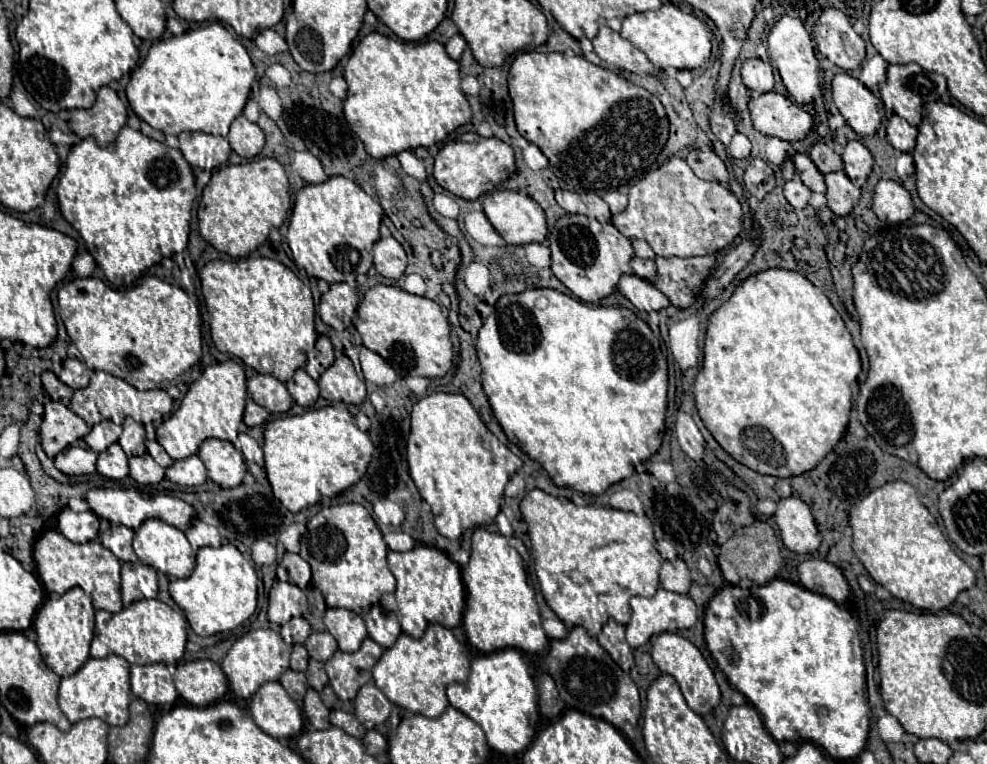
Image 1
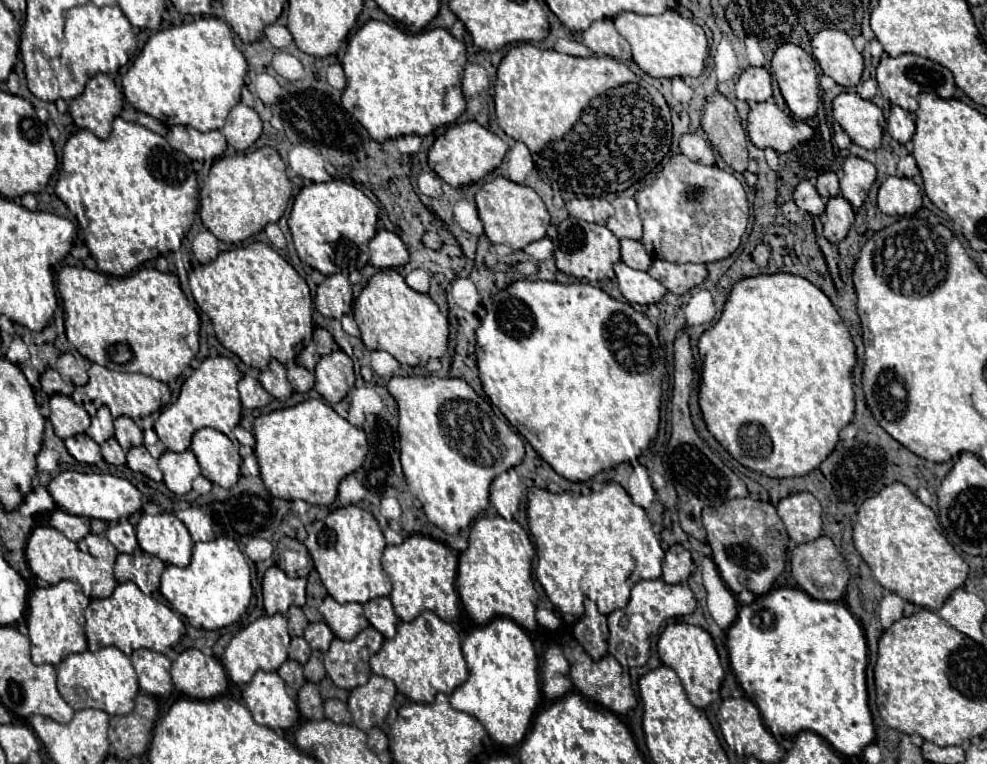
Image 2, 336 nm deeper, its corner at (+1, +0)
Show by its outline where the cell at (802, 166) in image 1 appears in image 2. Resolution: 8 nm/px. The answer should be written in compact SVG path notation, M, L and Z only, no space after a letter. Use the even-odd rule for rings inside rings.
M802 180L796 186L796 190L794 190L794 202L800 204L800 208L804 208L804 212L808 212L808 214L820 216L824 212L824 202L822 202L820 194L816 192L816 188L808 180Z

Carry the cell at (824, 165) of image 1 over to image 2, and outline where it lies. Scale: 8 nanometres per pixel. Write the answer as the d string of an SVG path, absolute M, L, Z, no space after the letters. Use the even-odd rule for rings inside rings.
M826 172L826 174L820 174L818 176L818 182L816 182L816 190L818 194L828 200L832 196L838 196L840 194L840 188L838 188L838 178L834 172Z

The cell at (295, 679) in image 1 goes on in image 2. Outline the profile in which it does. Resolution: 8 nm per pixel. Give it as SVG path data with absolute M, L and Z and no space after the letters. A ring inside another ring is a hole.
M286 660L280 668L278 668L278 674L282 676L282 680L294 688L294 690L300 690L302 684L306 682L304 680L304 674L302 674L302 664L298 664L296 660Z

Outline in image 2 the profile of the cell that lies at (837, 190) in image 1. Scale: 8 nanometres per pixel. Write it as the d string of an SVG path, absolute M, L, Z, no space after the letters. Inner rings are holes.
M830 198L826 202L826 216L824 216L824 236L828 242L836 244L846 238L850 226L854 222L854 210L852 206L842 198Z

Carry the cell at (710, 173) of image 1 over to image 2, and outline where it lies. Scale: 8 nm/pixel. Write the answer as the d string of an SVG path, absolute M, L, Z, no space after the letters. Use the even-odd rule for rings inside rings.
M684 134L680 138L680 150L684 156L688 156L694 162L700 164L714 164L714 152L712 146L698 134Z

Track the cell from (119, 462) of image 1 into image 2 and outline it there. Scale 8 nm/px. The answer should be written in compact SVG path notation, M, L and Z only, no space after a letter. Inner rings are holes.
M110 438L110 440L106 440L102 446L102 456L104 456L104 460L108 462L108 464L124 464L126 462L126 454L122 452L122 448L120 448L120 444L114 440L114 438Z

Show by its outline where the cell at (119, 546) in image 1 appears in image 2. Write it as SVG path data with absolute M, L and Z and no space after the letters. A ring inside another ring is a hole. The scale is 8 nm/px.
M126 520L110 524L110 528L106 530L106 538L114 544L118 552L124 552L124 554L132 554L138 548L134 526Z

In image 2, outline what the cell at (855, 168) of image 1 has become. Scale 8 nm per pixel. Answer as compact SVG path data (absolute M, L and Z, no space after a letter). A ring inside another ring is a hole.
M850 156L846 158L842 170L844 170L844 176L840 180L840 190L842 190L840 194L852 204L854 210L858 210L864 204L870 192L870 186L876 180L876 168L868 164L868 160Z

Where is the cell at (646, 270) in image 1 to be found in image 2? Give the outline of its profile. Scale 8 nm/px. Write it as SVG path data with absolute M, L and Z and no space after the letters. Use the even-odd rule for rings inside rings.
M620 240L622 246L622 262L626 262L630 268L636 270L648 270L652 264L652 258L646 254L642 242L638 240Z

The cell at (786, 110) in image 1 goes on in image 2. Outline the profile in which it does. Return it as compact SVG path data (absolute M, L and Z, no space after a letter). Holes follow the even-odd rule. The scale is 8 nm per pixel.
M774 102L752 104L746 126L756 148L772 148L776 152L790 152L814 134L808 124L794 122Z

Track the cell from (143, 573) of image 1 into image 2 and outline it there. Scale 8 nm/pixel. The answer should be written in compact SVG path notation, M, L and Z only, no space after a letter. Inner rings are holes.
M136 548L132 554L118 554L114 574L120 584L132 580L144 594L152 594L160 586L164 566L166 564L160 558Z

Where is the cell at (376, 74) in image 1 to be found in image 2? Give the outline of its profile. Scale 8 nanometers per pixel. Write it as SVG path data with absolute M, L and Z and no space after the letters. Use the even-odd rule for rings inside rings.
M368 20L352 34L342 58L342 68L348 78L342 92L342 106L376 142L394 140L404 134L428 136L436 128L456 122L464 112L464 66L464 42L444 28L406 34L386 22Z

